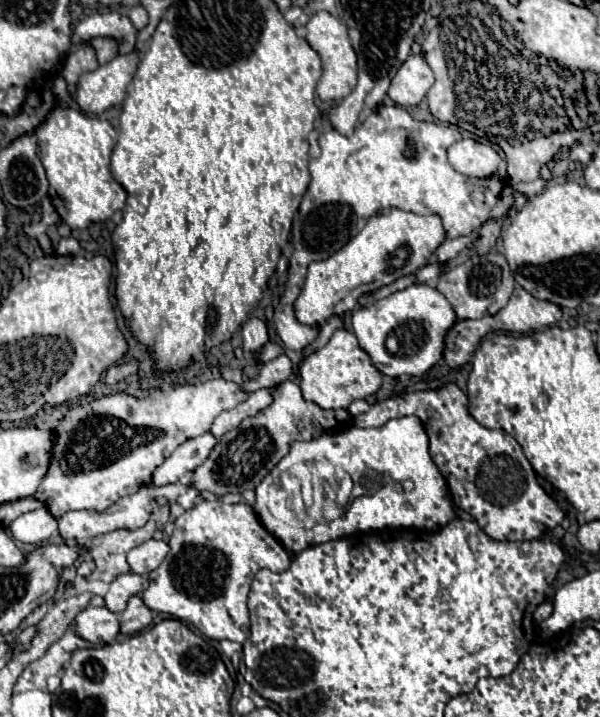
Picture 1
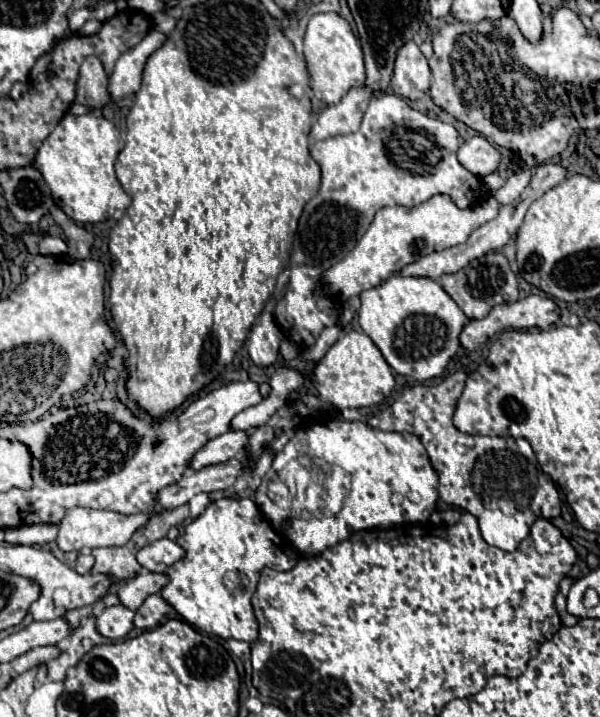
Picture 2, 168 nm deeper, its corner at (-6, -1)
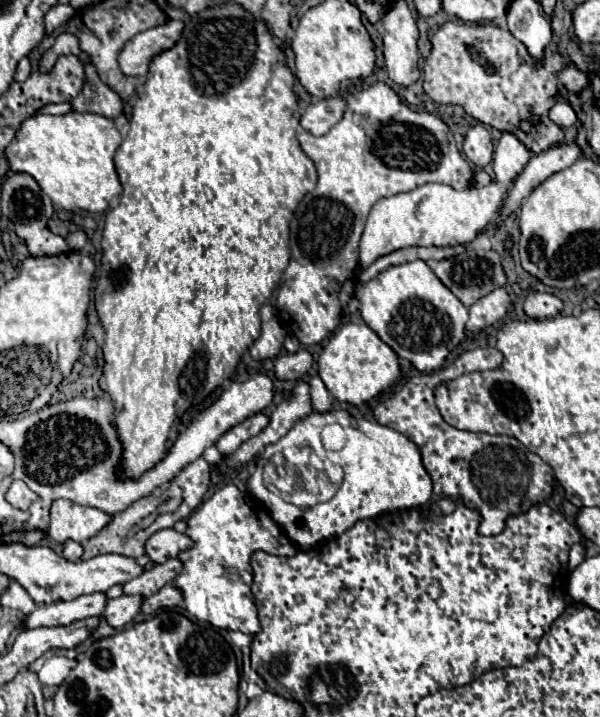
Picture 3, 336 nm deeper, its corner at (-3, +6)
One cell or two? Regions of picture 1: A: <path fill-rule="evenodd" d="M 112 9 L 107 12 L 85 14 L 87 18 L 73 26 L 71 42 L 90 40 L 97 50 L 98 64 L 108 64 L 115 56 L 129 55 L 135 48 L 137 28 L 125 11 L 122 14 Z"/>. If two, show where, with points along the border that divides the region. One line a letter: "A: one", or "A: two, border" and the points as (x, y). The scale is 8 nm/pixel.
A: two, border (89, 39), (96, 37), (111, 39), (117, 45), (118, 54)

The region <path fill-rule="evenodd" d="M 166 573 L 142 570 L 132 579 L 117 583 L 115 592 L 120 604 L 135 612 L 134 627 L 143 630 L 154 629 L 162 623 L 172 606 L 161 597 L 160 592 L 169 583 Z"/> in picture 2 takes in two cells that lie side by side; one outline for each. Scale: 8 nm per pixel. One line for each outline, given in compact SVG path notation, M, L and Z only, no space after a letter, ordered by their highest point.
M142 570L132 579L117 583L115 592L119 596L120 604L136 612L153 594L160 594L161 589L168 585L169 576L166 573L156 573Z
M153 594L136 610L134 627L143 630L154 629L171 612L173 613L172 606L160 594Z

